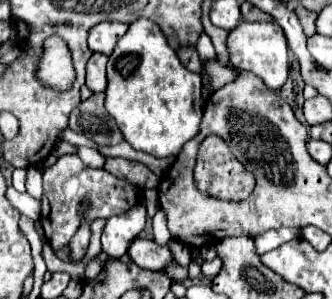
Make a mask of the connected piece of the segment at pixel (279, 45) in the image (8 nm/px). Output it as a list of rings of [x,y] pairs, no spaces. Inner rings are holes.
[[[240,22],[240,26],[228,34],[228,52],[234,68],[256,74],[270,90],[280,90],[284,86],[288,78],[288,48],[284,32],[276,22]]]

